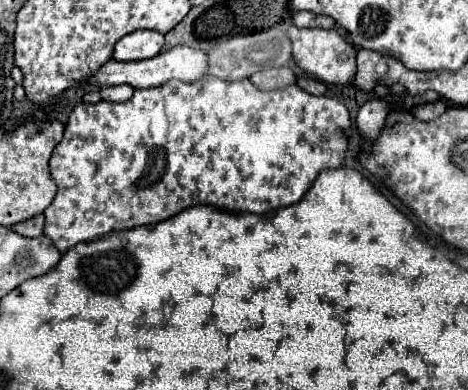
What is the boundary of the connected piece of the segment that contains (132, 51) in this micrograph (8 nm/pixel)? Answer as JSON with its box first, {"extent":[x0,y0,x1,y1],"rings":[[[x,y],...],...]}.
{"extent":[112,30,164,60],"rings":[[[138,30],[132,32],[120,42],[116,42],[112,58],[114,60],[144,60],[144,58],[154,58],[160,54],[164,44],[164,36],[154,32],[154,30]]]}

